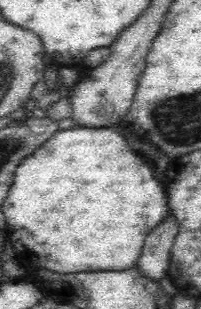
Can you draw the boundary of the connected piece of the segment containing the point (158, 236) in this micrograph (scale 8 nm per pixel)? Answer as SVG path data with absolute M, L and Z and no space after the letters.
M173 214L166 217L165 223L159 225L159 229L153 229L149 233L136 267L143 279L159 283L160 279L166 275L175 235L176 223Z

